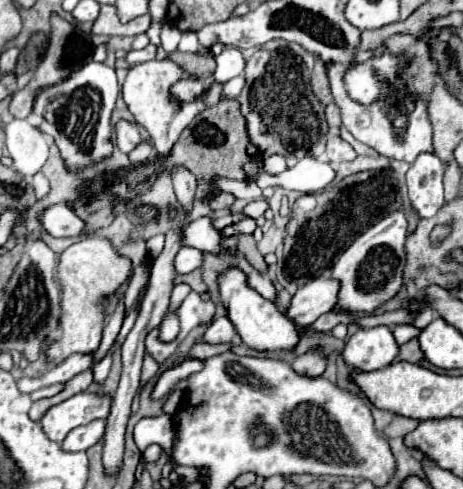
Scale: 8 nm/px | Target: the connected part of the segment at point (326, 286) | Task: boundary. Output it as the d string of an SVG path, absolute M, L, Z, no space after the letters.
M326 269L322 275L308 281L304 287L300 287L286 309L286 317L294 325L310 325L320 315L332 311L336 303L336 291L338 283L330 277L332 269Z

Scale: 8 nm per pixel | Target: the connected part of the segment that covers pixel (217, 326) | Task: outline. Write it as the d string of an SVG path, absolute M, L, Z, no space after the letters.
M218 317L204 333L204 341L208 343L230 343L236 337L236 327L228 317Z

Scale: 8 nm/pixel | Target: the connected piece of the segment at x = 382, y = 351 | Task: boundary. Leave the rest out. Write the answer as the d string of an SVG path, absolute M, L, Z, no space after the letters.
M362 327L346 341L342 359L352 371L378 371L392 363L396 353L398 345L390 327Z

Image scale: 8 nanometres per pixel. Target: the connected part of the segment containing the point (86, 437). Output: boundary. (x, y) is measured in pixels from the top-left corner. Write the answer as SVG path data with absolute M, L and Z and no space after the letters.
M98 419L88 425L72 429L62 441L62 451L86 451L104 435L104 427L106 427L106 421Z

